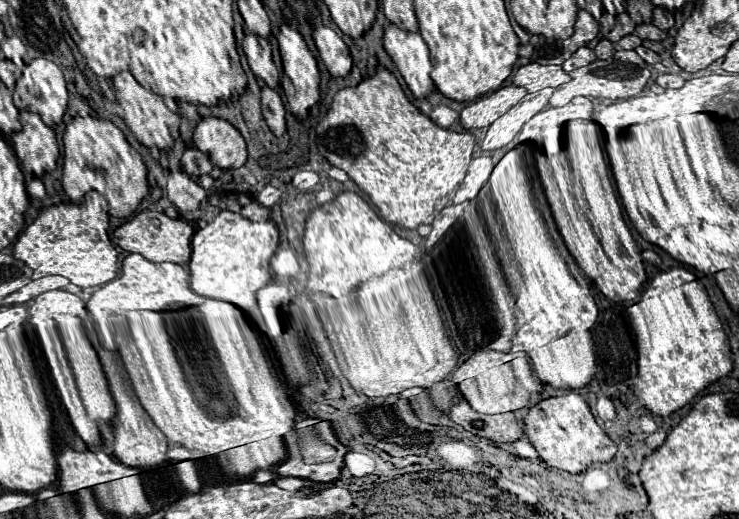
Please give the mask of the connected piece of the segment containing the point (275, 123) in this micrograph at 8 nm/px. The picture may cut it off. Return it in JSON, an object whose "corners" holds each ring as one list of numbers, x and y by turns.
{"corners":[[262,87,262,115,276,137,282,137,286,133,286,109,282,97,270,87]]}

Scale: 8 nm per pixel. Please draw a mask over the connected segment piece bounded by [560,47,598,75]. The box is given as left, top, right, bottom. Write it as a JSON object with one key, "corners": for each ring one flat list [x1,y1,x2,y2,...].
{"corners":[[580,47,574,55,567,59,562,67,564,69,564,73,572,73,574,69,578,69,578,67,584,67,584,65,590,65,592,61,598,61,596,55,594,55,594,51,592,49,588,49,588,47]]}

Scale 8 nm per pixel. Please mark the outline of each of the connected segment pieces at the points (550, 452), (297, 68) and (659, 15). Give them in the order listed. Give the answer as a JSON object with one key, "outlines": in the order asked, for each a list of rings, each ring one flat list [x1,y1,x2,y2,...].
{"outlines":[[[576,391,536,403,526,413,524,425,526,425,526,435,534,445,534,449,538,451,540,459,552,469,576,475,586,471,592,463,606,463,616,455,614,441,598,427,598,423,590,413,590,407]],[[288,25,280,27,278,43,283,75,290,77,292,85,296,87,296,95,288,101,290,109,296,117,304,117,306,111,320,99,320,73,316,59,310,53,304,37]],[[656,7,656,9,654,9,654,21,652,21,652,23,654,23,658,29,668,31,675,26,675,19,671,12]]]}

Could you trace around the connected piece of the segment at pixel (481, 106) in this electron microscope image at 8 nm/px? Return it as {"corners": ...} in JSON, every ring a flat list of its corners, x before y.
{"corners":[[514,85,500,87,498,91,468,103,460,113,460,125,466,131,478,129,478,127,490,127,500,115,504,115,510,107,514,107,524,95,526,95,524,87,514,87]]}

